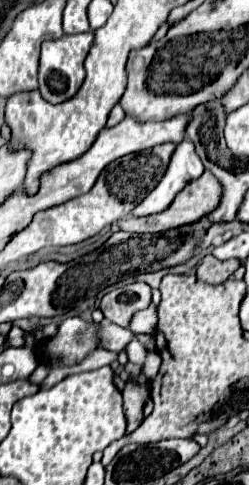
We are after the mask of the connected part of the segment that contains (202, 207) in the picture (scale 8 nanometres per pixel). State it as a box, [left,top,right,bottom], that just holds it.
[118,171,222,233]

